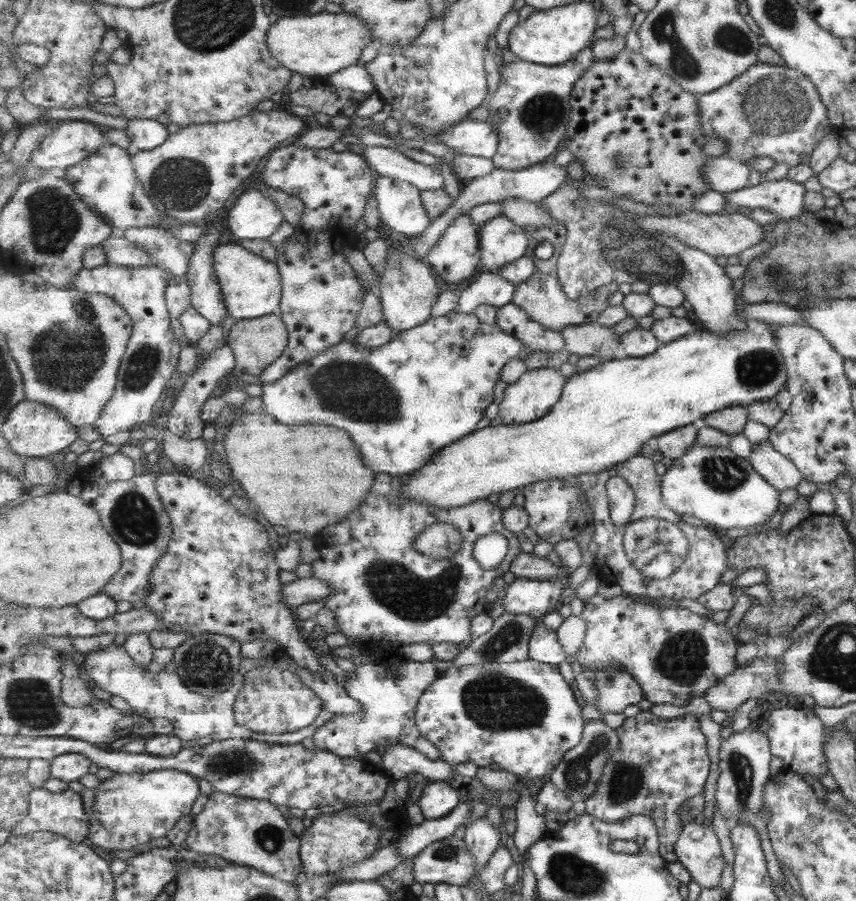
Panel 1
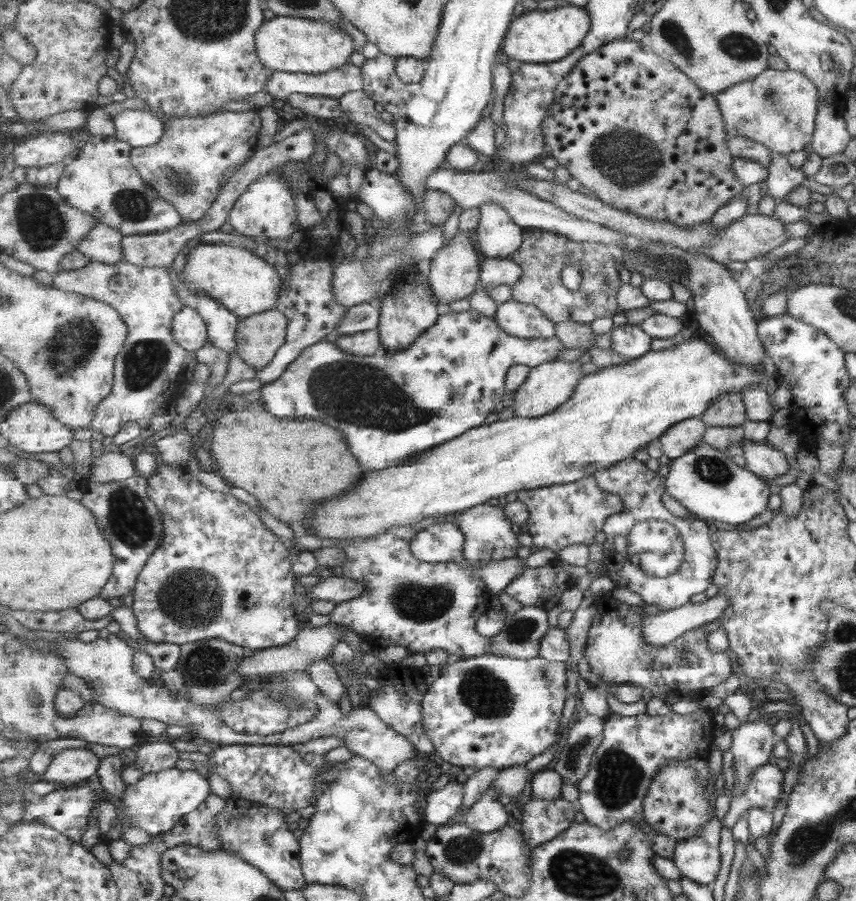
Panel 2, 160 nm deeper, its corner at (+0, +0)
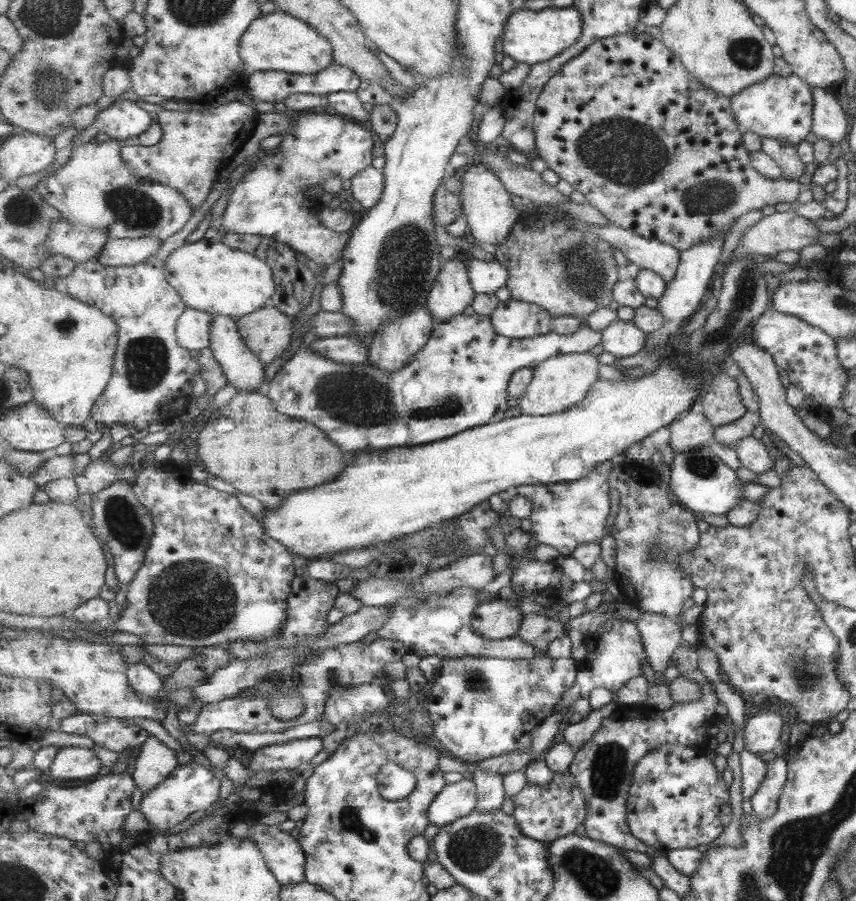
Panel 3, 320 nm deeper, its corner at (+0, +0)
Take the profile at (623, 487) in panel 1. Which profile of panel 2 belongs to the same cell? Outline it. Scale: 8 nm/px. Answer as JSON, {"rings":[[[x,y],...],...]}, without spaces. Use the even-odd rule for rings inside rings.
{"rings":[[[593,475],[570,484],[521,490],[518,499],[530,510],[530,517],[526,524],[533,535],[535,548],[548,548],[555,553],[572,544],[587,546],[596,544],[597,532],[604,530],[607,519],[625,509],[623,497],[601,490]]]}

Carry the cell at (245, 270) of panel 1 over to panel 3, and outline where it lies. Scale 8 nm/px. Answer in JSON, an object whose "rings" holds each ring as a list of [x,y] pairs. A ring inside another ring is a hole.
{"rings":[[[199,240],[186,243],[175,250],[166,260],[166,279],[178,290],[188,308],[201,310],[209,314],[222,314],[240,318],[253,314],[256,310],[272,304],[278,283],[275,282],[274,271],[269,263],[251,253],[232,249],[226,243],[212,240]]]}

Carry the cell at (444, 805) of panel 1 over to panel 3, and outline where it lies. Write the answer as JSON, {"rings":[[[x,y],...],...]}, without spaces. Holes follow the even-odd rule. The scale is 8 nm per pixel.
{"rings":[[[474,779],[448,784],[430,806],[430,821],[442,827],[469,816],[478,806],[478,796],[478,786]]]}

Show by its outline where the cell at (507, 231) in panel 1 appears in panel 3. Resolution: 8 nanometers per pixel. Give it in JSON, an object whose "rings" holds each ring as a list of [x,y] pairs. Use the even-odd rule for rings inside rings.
{"rings":[[[483,162],[469,165],[461,179],[460,197],[476,244],[488,250],[493,249],[493,246],[501,245],[512,234],[520,217],[523,216],[511,202],[510,191],[506,189],[502,179]]]}

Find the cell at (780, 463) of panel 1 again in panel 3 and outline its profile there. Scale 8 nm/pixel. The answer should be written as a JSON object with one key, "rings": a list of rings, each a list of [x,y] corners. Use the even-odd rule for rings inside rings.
{"rings":[[[748,437],[737,442],[737,453],[742,466],[755,474],[762,474],[774,466],[773,453],[761,440]]]}

